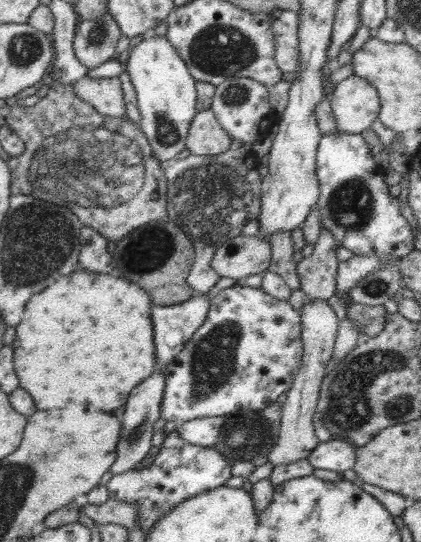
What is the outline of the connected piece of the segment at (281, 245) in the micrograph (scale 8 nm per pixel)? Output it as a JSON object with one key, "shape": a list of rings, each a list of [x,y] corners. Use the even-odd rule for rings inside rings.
{"shape":[[[279,231],[269,234],[268,241],[272,246],[272,259],[268,271],[277,273],[291,290],[295,290],[301,285],[301,279],[297,272],[298,263],[293,259],[296,251],[291,233],[292,231]]]}

